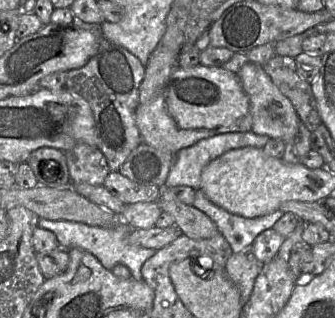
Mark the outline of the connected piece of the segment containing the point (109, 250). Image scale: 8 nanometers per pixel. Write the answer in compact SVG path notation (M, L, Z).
M39 218L38 227L54 233L59 247L68 250L70 248L80 248L92 254L107 270L112 270L118 264L126 266L135 280L142 280L141 269L143 264L152 257L156 250L141 248L129 242L129 234L135 230L123 219L112 227L89 226L80 222L66 220L48 220Z

